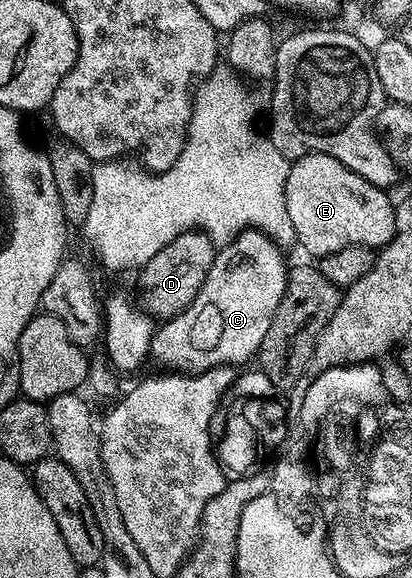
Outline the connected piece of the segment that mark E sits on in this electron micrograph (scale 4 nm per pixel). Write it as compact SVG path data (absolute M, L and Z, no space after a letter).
M308 153L300 155L291 163L289 169L289 177L285 181L285 209L289 209L289 221L293 221L293 233L295 234L295 243L298 246L303 246L309 254L315 255L314 257L322 257L329 253L337 253L337 249L345 249L351 243L357 245L365 245L366 247L381 248L388 241L390 241L395 235L395 207L386 190L382 187L375 187L369 181L365 181L360 175L351 174L351 170L348 169L341 161L337 161L333 157L328 155L321 155L318 153Z

